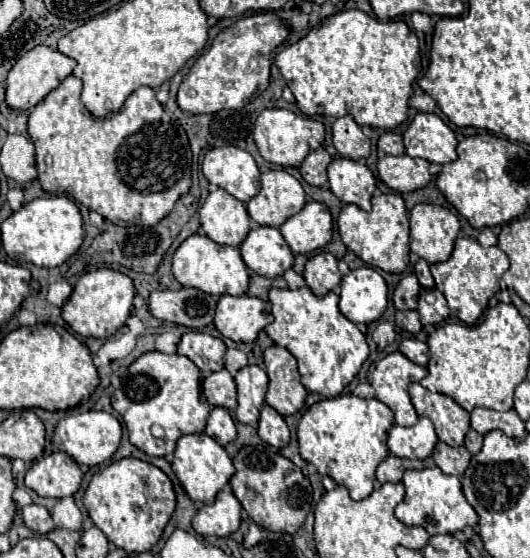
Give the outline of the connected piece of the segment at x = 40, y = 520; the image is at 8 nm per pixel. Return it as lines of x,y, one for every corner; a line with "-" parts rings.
27,505
21,509
21,517
23,523
37,535
47,535
49,531
55,529
55,523
49,515
49,511
41,505

